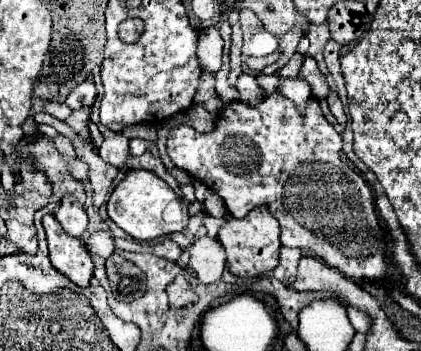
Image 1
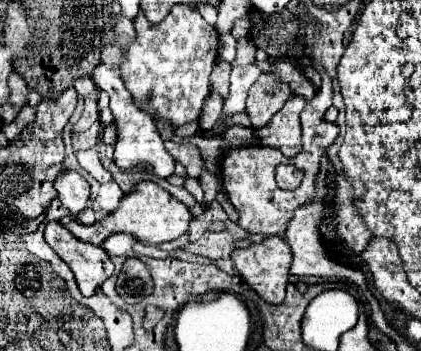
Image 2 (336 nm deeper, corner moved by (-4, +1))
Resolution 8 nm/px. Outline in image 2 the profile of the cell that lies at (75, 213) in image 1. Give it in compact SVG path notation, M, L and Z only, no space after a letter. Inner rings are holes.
M63 171L55 179L55 191L57 199L73 213L77 215L87 207L89 199L89 183L85 177L81 177L77 171Z

